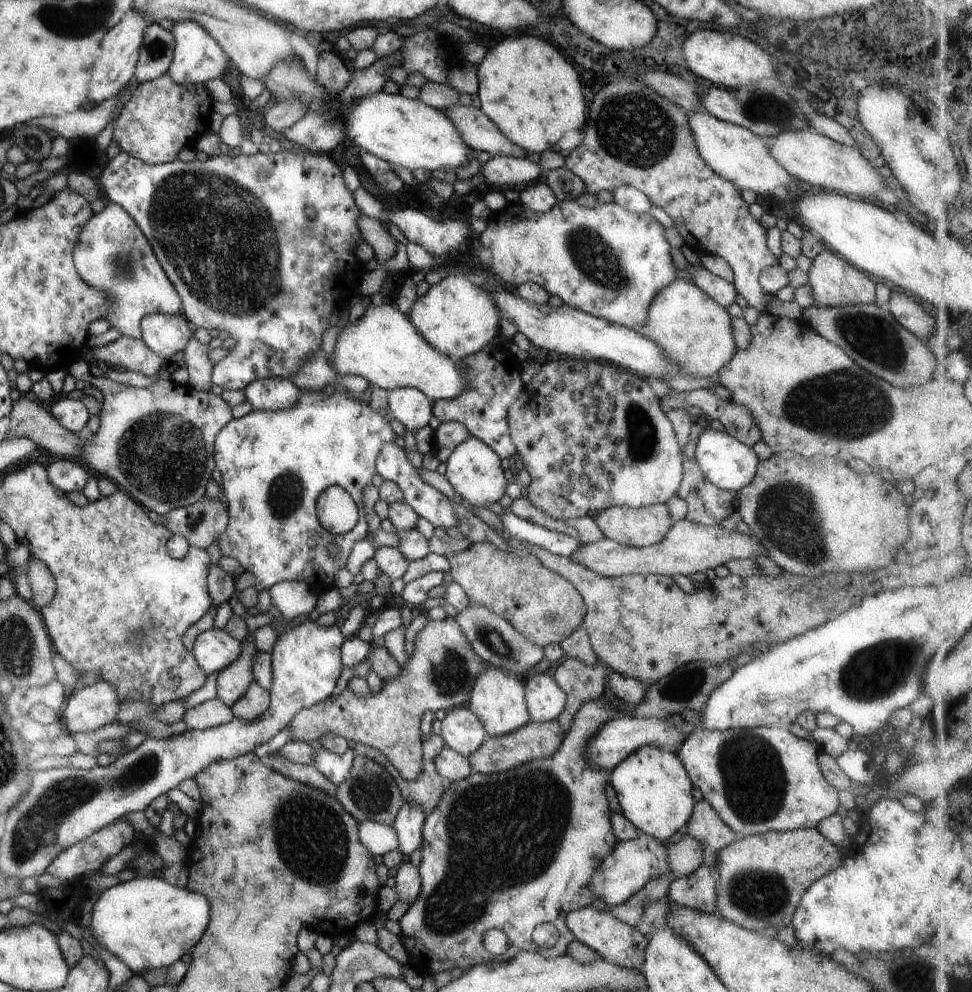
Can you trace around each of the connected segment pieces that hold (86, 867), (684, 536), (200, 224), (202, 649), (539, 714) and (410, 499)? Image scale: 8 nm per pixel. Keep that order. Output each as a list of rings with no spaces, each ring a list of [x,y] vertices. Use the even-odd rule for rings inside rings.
[[[115,819],[114,822],[104,825],[103,828],[96,830],[93,834],[89,834],[84,840],[79,840],[79,842],[75,842],[75,844],[59,852],[51,860],[45,872],[49,876],[55,876],[59,880],[69,882],[92,871],[99,871],[101,864],[107,862],[113,854],[117,854],[123,847],[131,843],[134,833],[128,821]]]
[[[681,519],[675,521],[665,536],[655,544],[635,548],[617,544],[603,537],[595,542],[581,544],[568,559],[603,577],[611,578],[630,574],[689,576],[693,573],[704,573],[709,568],[714,569],[735,558],[754,559],[757,556],[767,557],[767,550],[752,535],[727,530],[717,525],[707,526]]]
[[[280,148],[277,152],[261,153],[259,151],[251,156],[240,154],[238,156],[228,156],[217,154],[208,157],[204,162],[194,159],[193,161],[182,162],[175,159],[171,162],[157,165],[148,165],[141,162],[139,158],[133,158],[125,152],[118,151],[109,162],[105,162],[105,167],[100,173],[99,181],[107,198],[117,206],[121,206],[139,226],[143,236],[149,242],[155,258],[159,261],[159,266],[163,267],[163,272],[171,281],[175,292],[181,299],[181,316],[193,328],[203,327],[204,329],[217,328],[226,330],[235,345],[229,354],[213,363],[211,369],[211,382],[222,390],[242,390],[247,383],[257,380],[257,378],[287,378],[303,366],[303,362],[313,354],[321,344],[321,334],[325,332],[327,321],[333,319],[333,308],[344,303],[356,291],[357,280],[361,276],[360,261],[355,257],[355,244],[361,240],[361,232],[357,226],[357,220],[362,212],[357,208],[353,193],[343,182],[341,176],[342,169],[335,164],[332,156],[316,152],[291,152]],[[306,207],[310,207],[314,215],[309,217],[304,213]]]
[[[209,628],[195,636],[193,658],[205,676],[219,671],[233,662],[241,652],[240,643],[223,629]]]
[[[548,672],[528,674],[523,679],[525,702],[531,721],[556,719],[565,706],[565,694]]]
[[[385,442],[379,452],[377,452],[377,458],[375,459],[376,473],[382,476],[385,480],[395,482],[399,486],[399,490],[403,492],[403,501],[407,503],[421,518],[425,518],[427,522],[430,522],[434,528],[443,528],[444,531],[451,526],[457,526],[459,521],[457,520],[451,502],[447,500],[446,496],[437,492],[433,486],[425,484],[421,480],[421,476],[417,474],[417,470],[409,463],[405,456],[403,448],[397,447],[394,442]]]

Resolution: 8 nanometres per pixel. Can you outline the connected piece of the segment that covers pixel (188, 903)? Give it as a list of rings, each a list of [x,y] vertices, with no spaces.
[[[134,876],[104,889],[92,905],[87,927],[95,942],[105,948],[117,960],[125,964],[131,974],[137,976],[143,970],[157,970],[175,964],[201,938],[209,922],[209,902],[205,896],[189,892],[186,888],[172,886],[162,877]]]

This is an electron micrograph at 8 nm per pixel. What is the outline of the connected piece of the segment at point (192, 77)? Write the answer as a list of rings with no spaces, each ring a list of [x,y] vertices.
[[[189,20],[175,22],[170,32],[174,40],[174,56],[163,75],[167,74],[175,84],[203,84],[213,78],[217,80],[217,78],[223,78],[231,70],[231,66],[234,66],[229,56],[215,42],[215,38],[211,38],[209,32],[197,22],[189,22]]]

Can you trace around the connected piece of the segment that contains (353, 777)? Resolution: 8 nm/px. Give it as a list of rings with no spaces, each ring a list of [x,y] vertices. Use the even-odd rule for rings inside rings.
[[[354,756],[347,776],[336,786],[335,797],[359,824],[375,821],[383,826],[392,826],[397,810],[403,804],[403,797],[393,778],[385,772],[383,766],[365,756]]]

